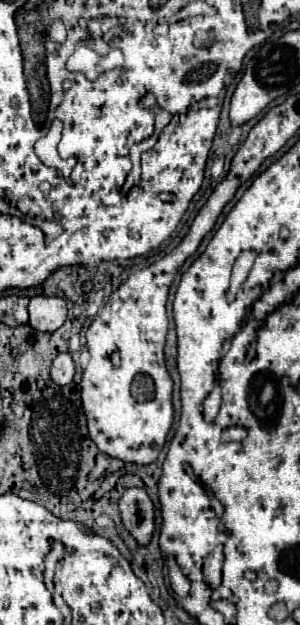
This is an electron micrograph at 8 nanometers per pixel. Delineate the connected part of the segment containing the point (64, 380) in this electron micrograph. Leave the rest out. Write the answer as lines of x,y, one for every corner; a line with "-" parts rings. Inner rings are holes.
58,354
52,362
52,368
50,368
50,378
56,386
66,386
72,382
74,378
74,362
70,358
70,354

